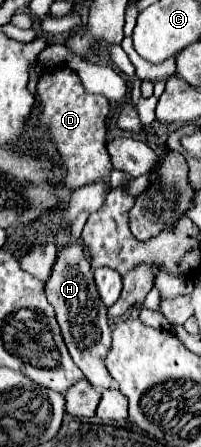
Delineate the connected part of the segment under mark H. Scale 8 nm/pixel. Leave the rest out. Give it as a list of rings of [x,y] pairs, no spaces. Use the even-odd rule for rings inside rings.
[[[72,243],[58,253],[54,271],[52,271],[50,279],[46,281],[46,297],[52,303],[52,307],[56,309],[56,321],[62,329],[64,343],[66,343],[76,367],[94,385],[94,389],[98,389],[98,391],[108,389],[112,383],[112,377],[104,367],[104,357],[110,349],[112,331],[108,327],[106,307],[96,291],[90,261],[86,259],[82,243]]]

